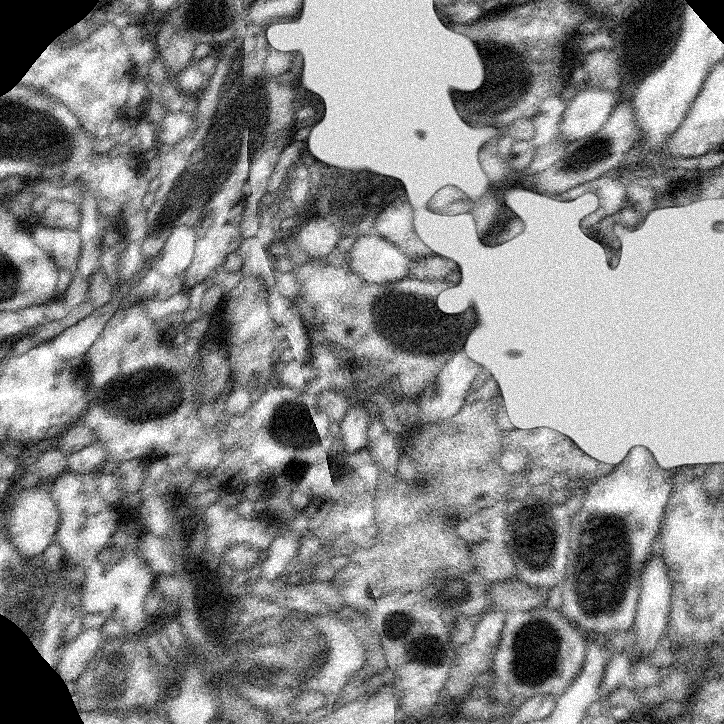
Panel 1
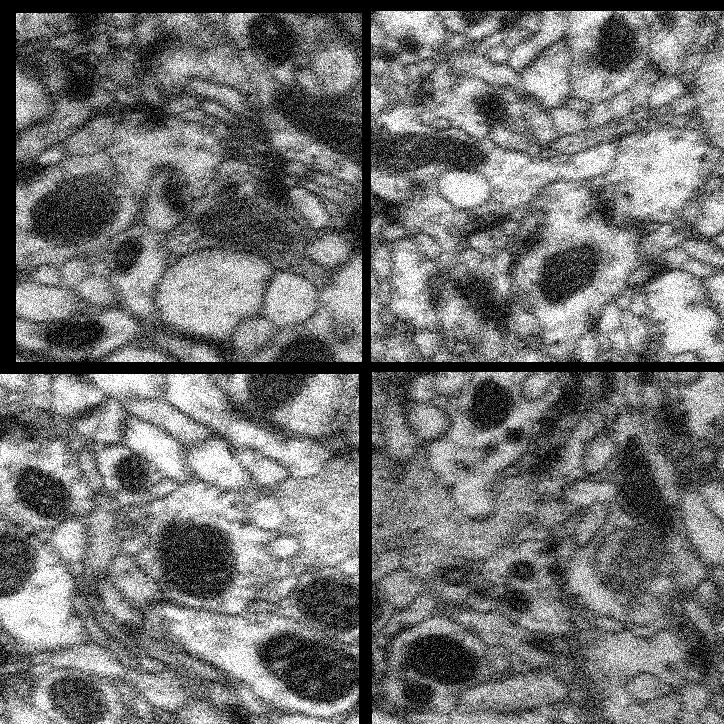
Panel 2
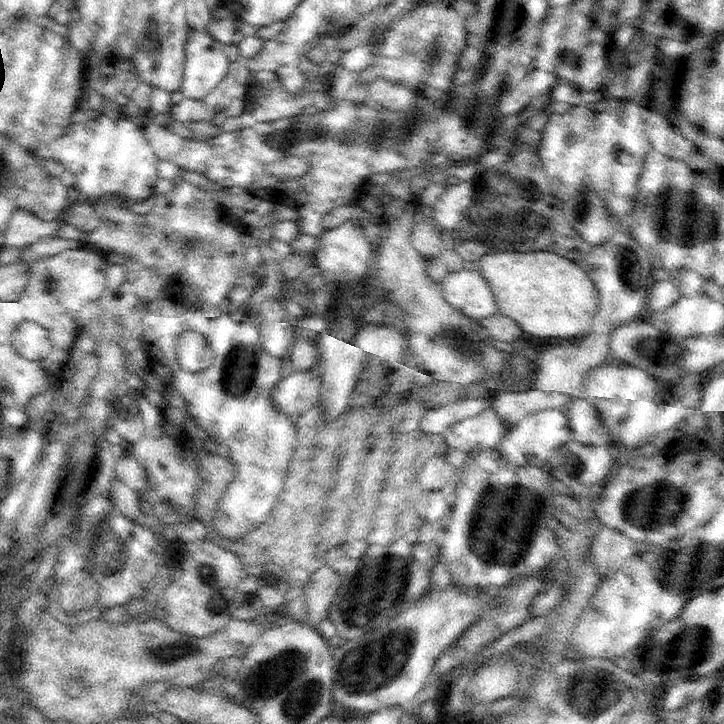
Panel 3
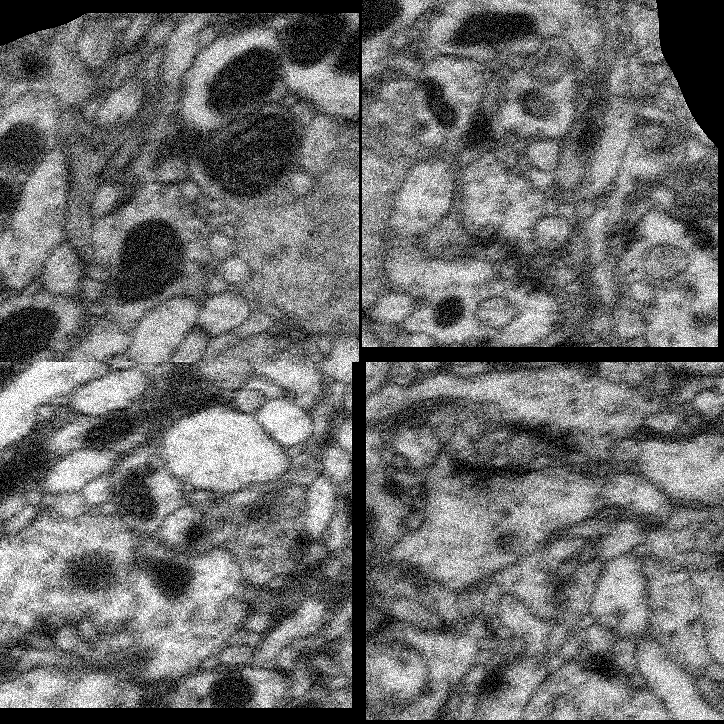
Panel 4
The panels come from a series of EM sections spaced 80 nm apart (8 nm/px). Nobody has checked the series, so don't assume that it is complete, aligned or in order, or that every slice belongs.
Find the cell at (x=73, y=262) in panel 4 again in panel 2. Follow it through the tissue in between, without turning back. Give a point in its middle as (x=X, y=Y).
(x=71, y=535)

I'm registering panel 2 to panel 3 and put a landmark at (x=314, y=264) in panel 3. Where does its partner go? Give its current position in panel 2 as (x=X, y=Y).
(x=451, y=297)

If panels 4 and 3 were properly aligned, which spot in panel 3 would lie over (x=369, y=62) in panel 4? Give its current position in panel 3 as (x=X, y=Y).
(x=269, y=641)

